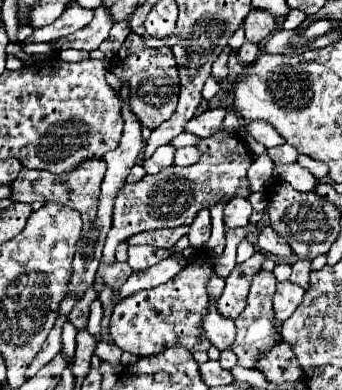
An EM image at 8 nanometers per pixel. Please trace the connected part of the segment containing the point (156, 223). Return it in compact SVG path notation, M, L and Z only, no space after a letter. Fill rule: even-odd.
M221 128L213 136L199 140L195 146L201 152L201 158L197 164L187 168L169 166L155 176L147 174L143 176L141 182L123 186L123 190L117 194L117 200L115 200L113 226L107 234L101 264L113 264L117 244L139 232L157 230L157 228L177 228L183 224L189 226L199 214L199 210L203 208L211 208L225 198L251 196L249 182L247 182L247 168L251 166L253 156L243 144L243 140L239 140L239 136L233 136L225 128Z

